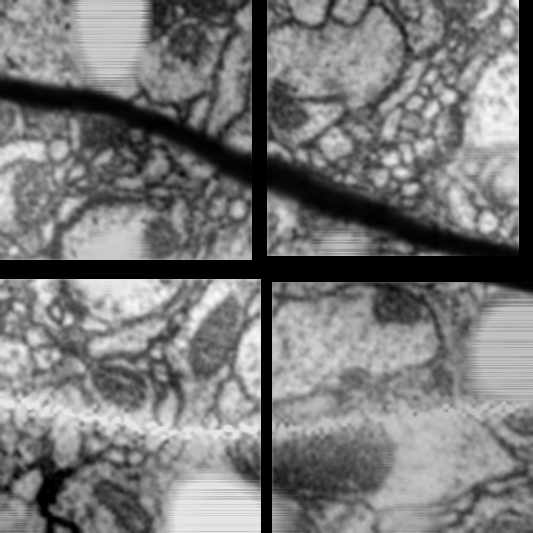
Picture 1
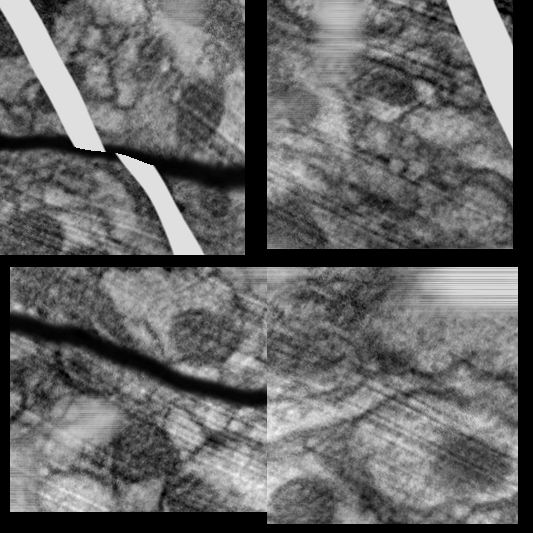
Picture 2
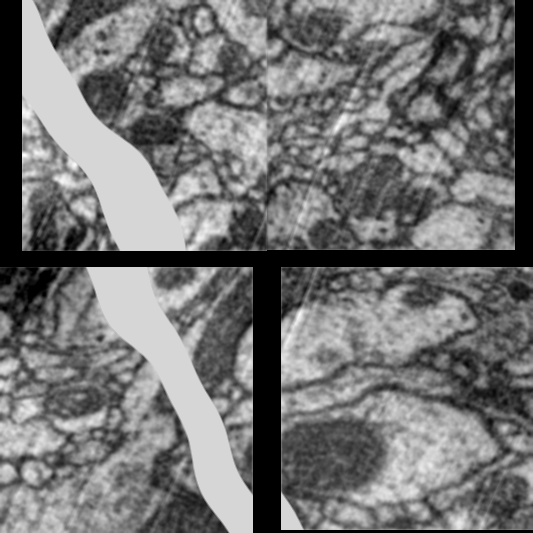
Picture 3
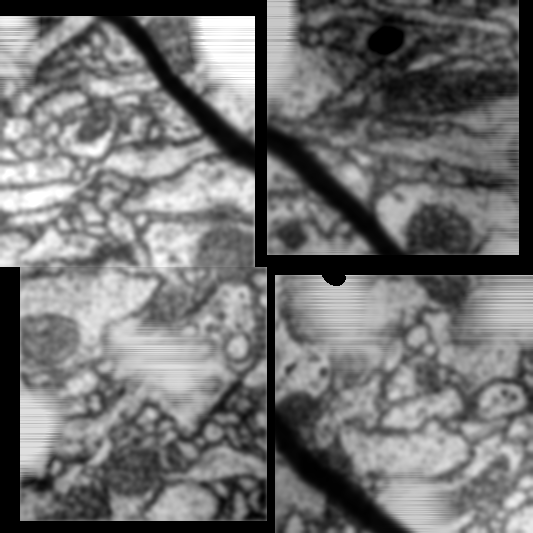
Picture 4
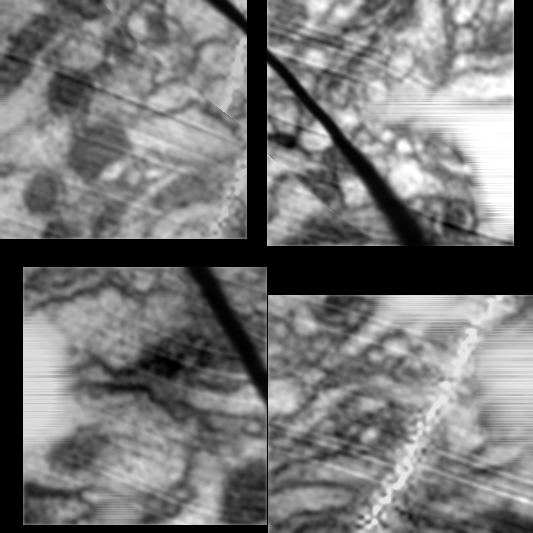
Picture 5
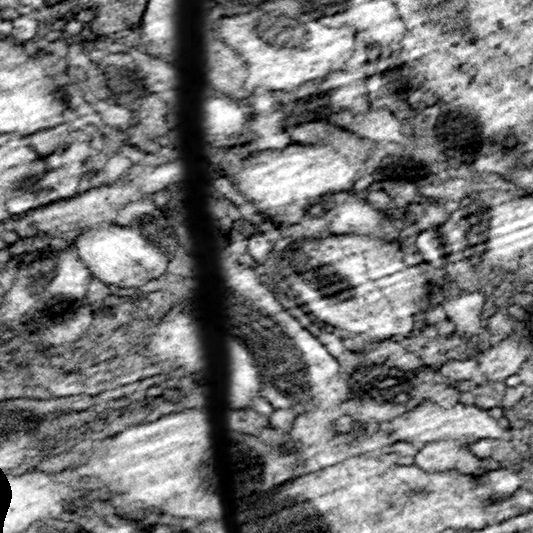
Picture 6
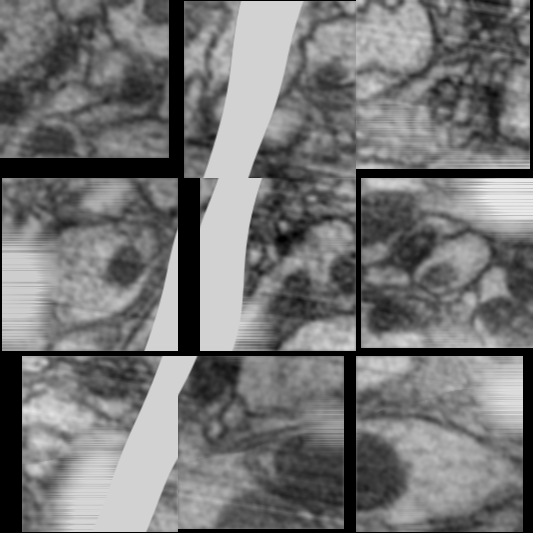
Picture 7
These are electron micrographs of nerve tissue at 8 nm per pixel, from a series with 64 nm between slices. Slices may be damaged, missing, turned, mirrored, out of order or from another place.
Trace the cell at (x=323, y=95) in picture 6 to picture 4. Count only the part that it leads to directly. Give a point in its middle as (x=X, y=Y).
(x=414, y=376)

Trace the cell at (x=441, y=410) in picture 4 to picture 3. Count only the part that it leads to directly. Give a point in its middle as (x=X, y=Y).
(x=180, y=93)

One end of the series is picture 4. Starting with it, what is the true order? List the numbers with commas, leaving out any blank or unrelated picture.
4, 5, 2, 3, 6, 7, 1

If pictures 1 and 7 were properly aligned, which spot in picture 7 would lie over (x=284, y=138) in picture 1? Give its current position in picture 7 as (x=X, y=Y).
(x=328, y=120)

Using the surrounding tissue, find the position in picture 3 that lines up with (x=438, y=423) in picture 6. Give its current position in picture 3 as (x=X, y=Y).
(x=29, y=437)

